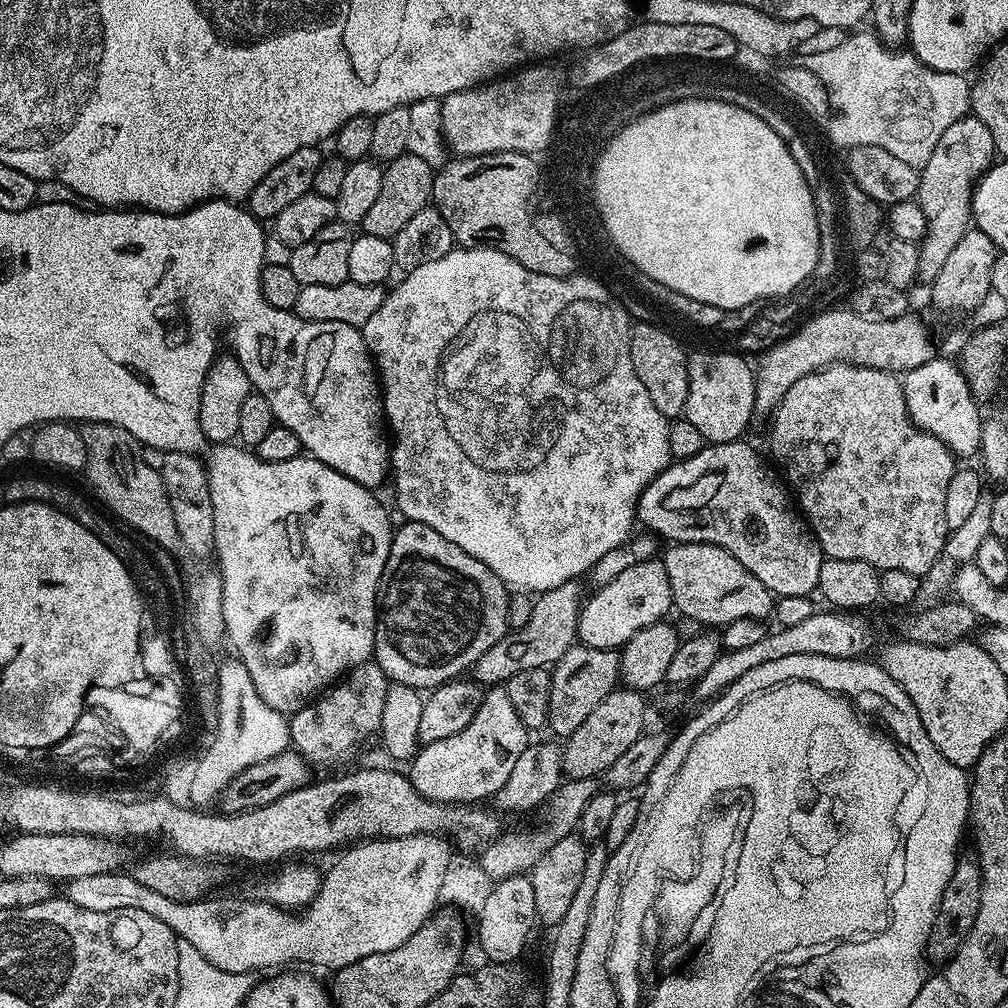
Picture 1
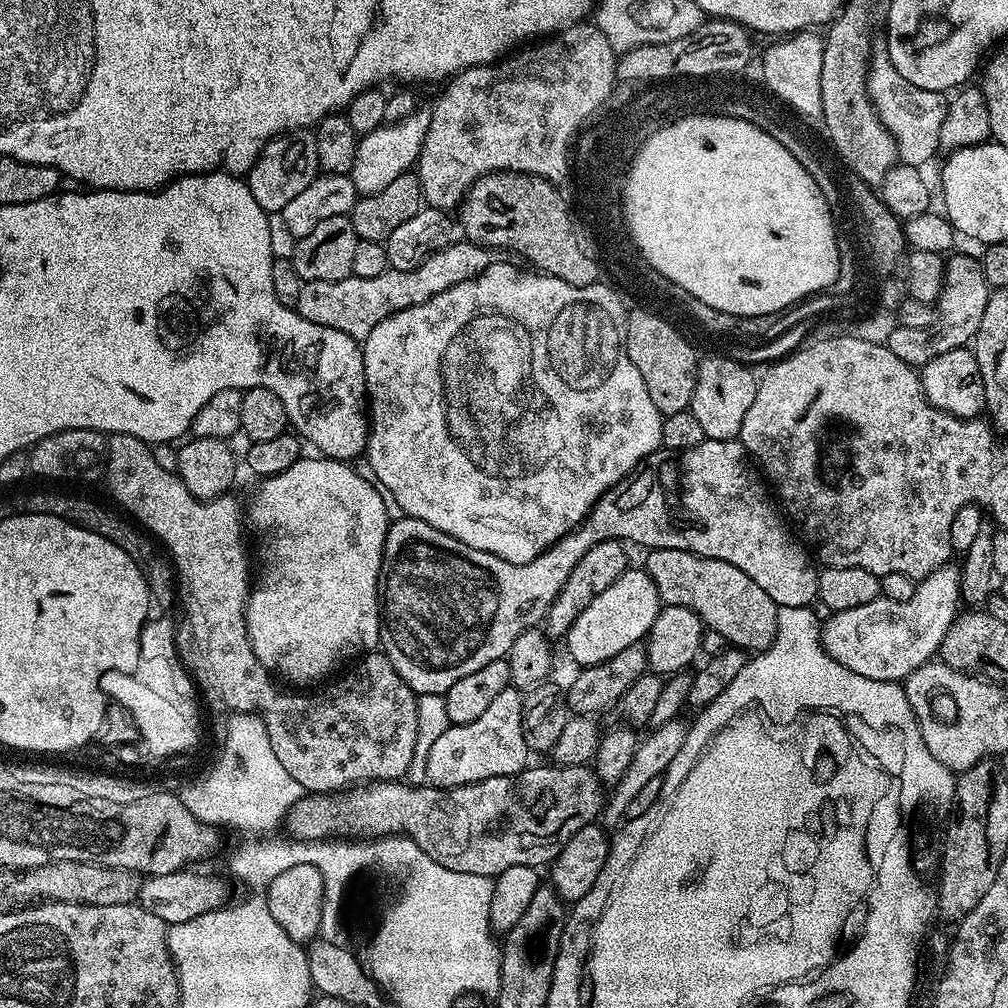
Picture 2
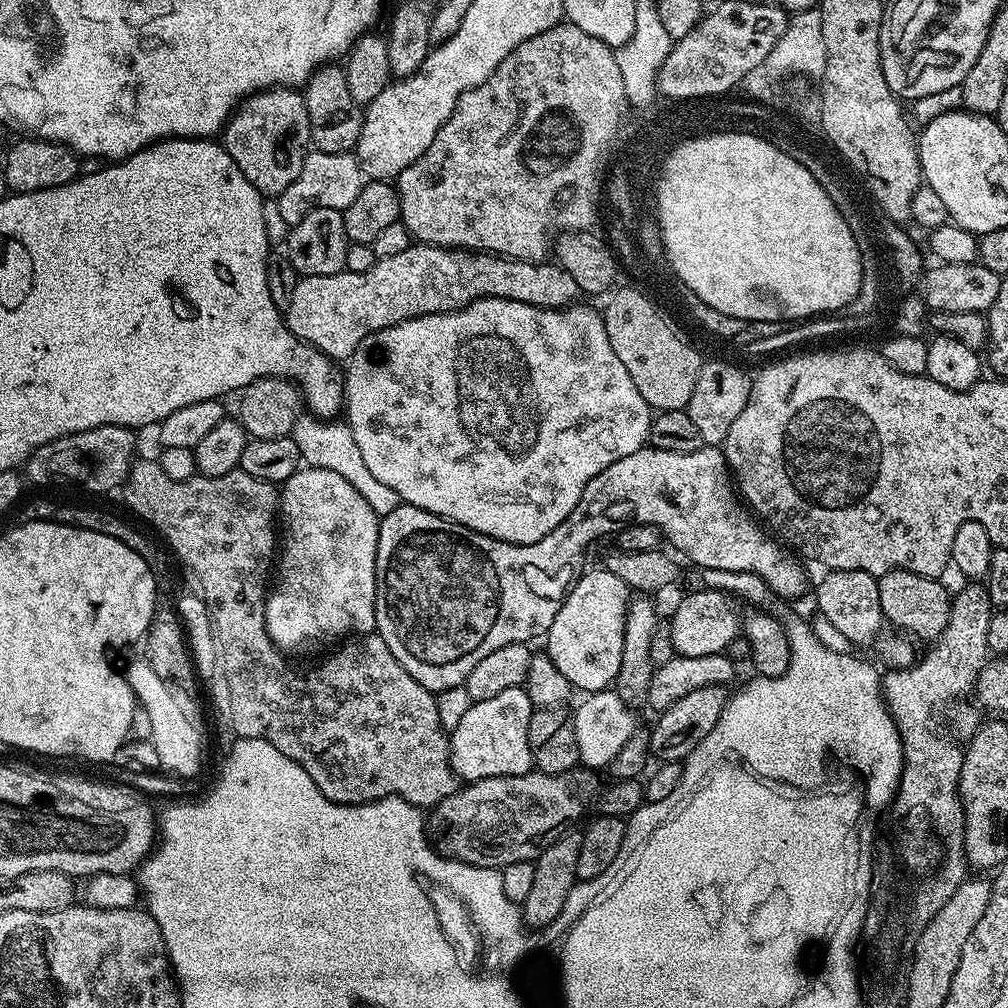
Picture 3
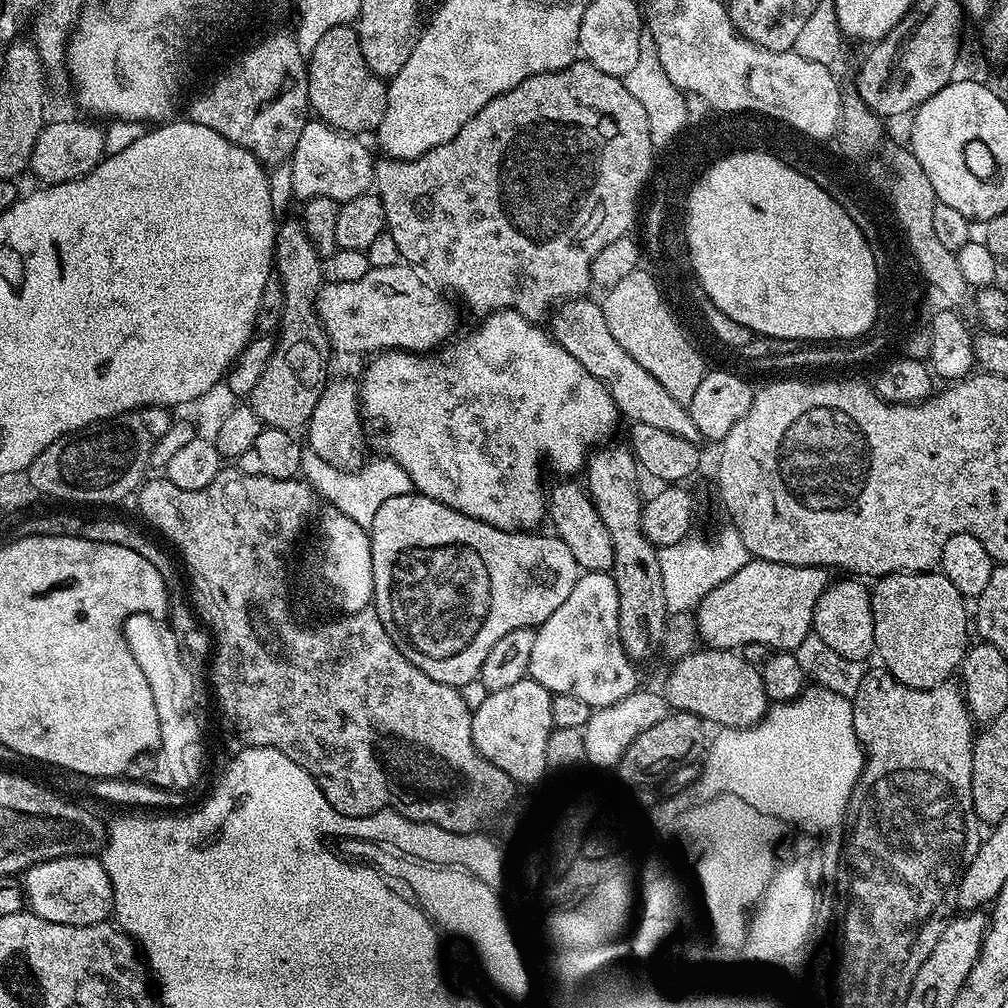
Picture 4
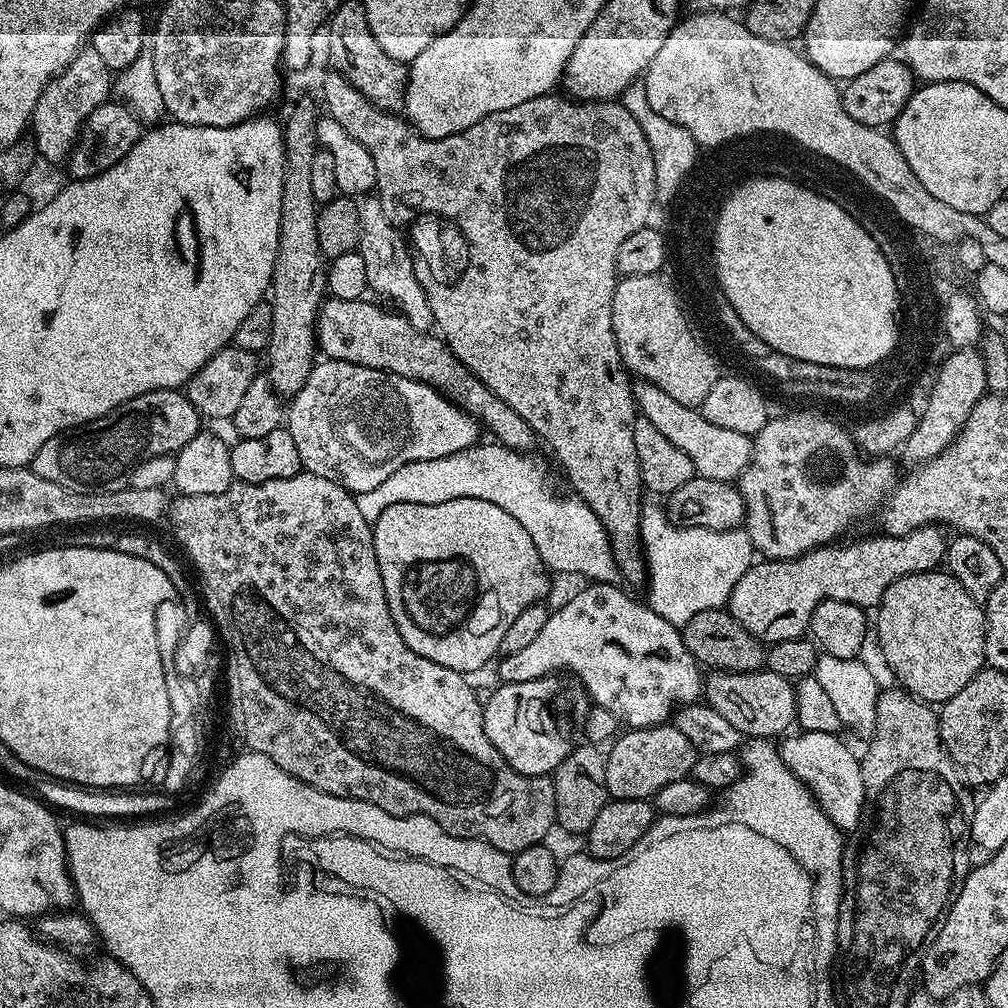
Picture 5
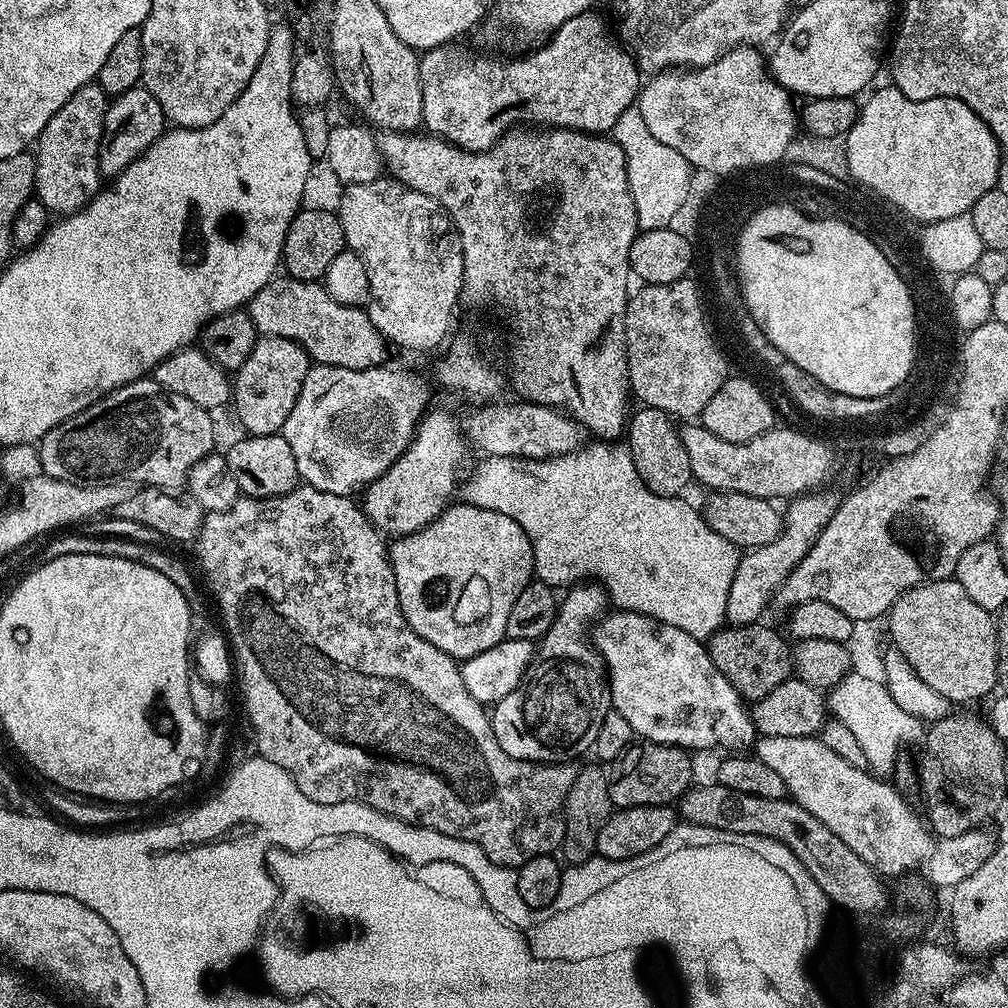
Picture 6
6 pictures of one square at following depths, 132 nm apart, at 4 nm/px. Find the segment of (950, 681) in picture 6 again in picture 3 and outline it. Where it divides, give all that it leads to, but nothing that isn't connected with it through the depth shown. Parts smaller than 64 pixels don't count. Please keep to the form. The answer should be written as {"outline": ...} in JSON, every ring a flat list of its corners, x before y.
{"outline":[[895,568,893,572,887,572,879,577,878,598,882,602,882,614,885,621,905,632,905,637,913,641,928,640,935,642,946,630,952,602,950,592,940,585,941,581,935,576,923,576,907,572,901,568]]}

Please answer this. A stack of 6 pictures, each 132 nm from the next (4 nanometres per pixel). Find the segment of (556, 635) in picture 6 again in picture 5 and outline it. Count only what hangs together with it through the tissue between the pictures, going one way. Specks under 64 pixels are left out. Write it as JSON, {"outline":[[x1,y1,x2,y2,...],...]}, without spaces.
{"outline":[[549,674,530,682,501,683,499,687,484,704,486,738,490,738,494,750,498,750,498,754,522,774,546,776,555,772,556,767,578,747,590,707,588,691,571,674]]}

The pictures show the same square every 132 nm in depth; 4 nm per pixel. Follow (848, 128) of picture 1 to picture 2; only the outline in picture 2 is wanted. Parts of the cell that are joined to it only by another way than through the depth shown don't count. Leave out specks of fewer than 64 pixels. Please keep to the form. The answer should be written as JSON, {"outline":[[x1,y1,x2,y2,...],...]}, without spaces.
{"outline":[[873,51,872,62,868,66,868,97,872,99,878,118,894,138,899,163,924,166,935,152,941,151,940,131,946,107,945,97,906,82,906,78,894,70,887,51]]}

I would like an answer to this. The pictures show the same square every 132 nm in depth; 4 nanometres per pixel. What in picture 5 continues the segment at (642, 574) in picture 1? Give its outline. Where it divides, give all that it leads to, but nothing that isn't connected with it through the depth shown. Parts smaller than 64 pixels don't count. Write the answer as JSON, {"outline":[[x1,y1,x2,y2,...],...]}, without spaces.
{"outline":[[589,583,588,588,584,588,581,592,576,592,557,612,553,611,549,615,546,626,542,626,542,631,534,637,534,642,530,642,530,646,526,646,526,650,522,650,518,654,510,654,503,657,500,664,500,680,506,684,517,684,518,682,530,682,537,680,549,674,571,674,580,681,580,685,588,691,589,701,597,708,605,708,610,710,610,714,614,714,617,721,621,725,627,726,629,729,634,728,653,728,655,724,662,724,673,719,674,710,680,708,681,705,695,704,702,696,702,668,696,663,696,659,690,654,690,650,686,650,686,642,682,635,681,629,677,625,666,622,666,618,662,618,658,614,654,614,654,610,649,608,647,603,635,600,632,596,627,596,623,592,625,589,619,583,615,584,597,584]]}

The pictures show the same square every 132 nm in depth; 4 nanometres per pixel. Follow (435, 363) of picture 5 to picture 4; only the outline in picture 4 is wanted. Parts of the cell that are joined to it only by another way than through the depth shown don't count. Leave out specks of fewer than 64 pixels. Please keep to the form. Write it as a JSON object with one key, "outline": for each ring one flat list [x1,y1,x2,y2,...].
{"outline":[[564,478,561,484,551,485,546,496,546,516,552,519,551,531,566,542,570,554,574,554,574,562,584,572,611,573,614,562,614,546,610,542,610,530,606,530,606,522,598,514,591,496,583,483,575,484,575,479]]}

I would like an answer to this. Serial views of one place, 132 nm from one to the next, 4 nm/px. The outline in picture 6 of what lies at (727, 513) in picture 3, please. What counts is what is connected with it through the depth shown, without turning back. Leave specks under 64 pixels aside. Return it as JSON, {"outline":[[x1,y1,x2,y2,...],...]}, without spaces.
{"outline":[[453,502,442,515,434,518,434,522,430,522,422,530,409,536,393,539,391,543,388,548,388,561,392,563,394,582,398,586,398,602,402,606,402,614,406,618,406,622,414,630,414,634,426,638,426,642,438,646,438,650,450,654,452,659,457,662,463,662,469,660,471,656,482,654,486,650,490,650,490,646,498,646,498,642,505,639,506,621,510,618,510,609,513,608,518,594,522,594,526,585,532,583,536,566,530,538,526,538,526,530,522,530,522,526,518,526,518,522,514,522,514,518,506,518,506,514,498,514,498,510,482,510,482,506]]}

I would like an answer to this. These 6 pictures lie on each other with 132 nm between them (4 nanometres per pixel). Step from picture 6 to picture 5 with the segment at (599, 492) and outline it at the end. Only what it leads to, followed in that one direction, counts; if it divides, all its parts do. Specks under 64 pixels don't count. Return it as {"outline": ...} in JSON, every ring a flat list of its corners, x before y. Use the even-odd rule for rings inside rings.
{"outline":[[477,442,452,456,434,458,432,461,406,462,398,467,386,481,374,490,356,496,358,510,370,525,387,510,402,502,437,504,454,498,482,498,502,506,506,514,522,522,522,530,530,534,530,542,538,550,549,573,569,572,572,576,585,576,585,581,597,584,615,584,618,580,612,547,602,522,575,494,559,496,552,485,548,464,537,454,515,452,499,442],[645,503,640,510,640,539,644,546,644,558,646,561,646,572,650,579,647,581,648,597,646,603,649,608,654,610,654,614,658,614,662,618,666,618,666,622,677,626,683,626,686,622,690,622,690,618,694,618,694,614,702,614,702,610,714,610,715,608,724,608,728,603,730,594,734,590,734,586,738,586,738,582,742,579,742,574,746,574,746,570,750,570,754,563,754,549,752,539,749,538,747,531,743,527,731,528,730,530,706,530,705,528,679,528,678,525,668,521,668,513,663,507,660,508,656,504]]}

